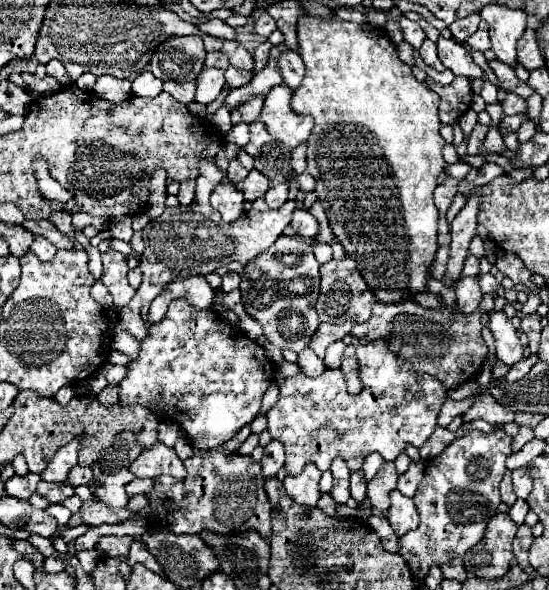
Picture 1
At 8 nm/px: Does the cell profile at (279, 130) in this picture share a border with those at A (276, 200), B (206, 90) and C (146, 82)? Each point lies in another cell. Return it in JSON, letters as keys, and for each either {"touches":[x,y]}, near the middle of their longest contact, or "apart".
{"A":"apart","B":"apart","C":"apart"}

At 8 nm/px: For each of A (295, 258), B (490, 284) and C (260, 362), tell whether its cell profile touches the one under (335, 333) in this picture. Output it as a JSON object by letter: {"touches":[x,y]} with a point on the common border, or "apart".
{"A":{"touches":[312,334]},"B":"apart","C":"apart"}

